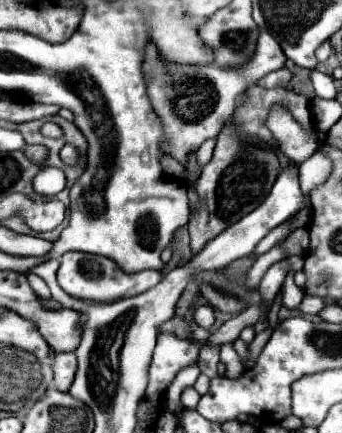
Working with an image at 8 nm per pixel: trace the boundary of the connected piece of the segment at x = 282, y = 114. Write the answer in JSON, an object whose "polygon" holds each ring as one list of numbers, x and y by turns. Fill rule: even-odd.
{"polygon":[[282,104,272,106,266,124,274,134,280,152,298,164,312,156,318,148,318,142,324,140,322,130,306,130,302,124,298,124,298,120,294,120,294,116,286,108,282,108]]}

